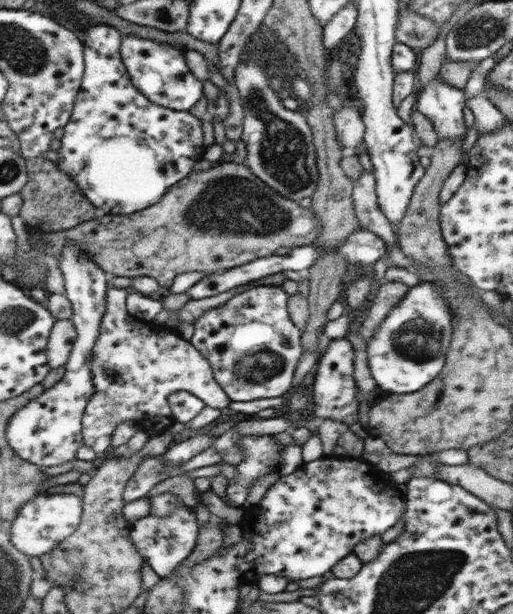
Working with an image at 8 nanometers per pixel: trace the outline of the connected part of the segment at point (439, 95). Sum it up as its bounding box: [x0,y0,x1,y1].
[415,76,467,140]

